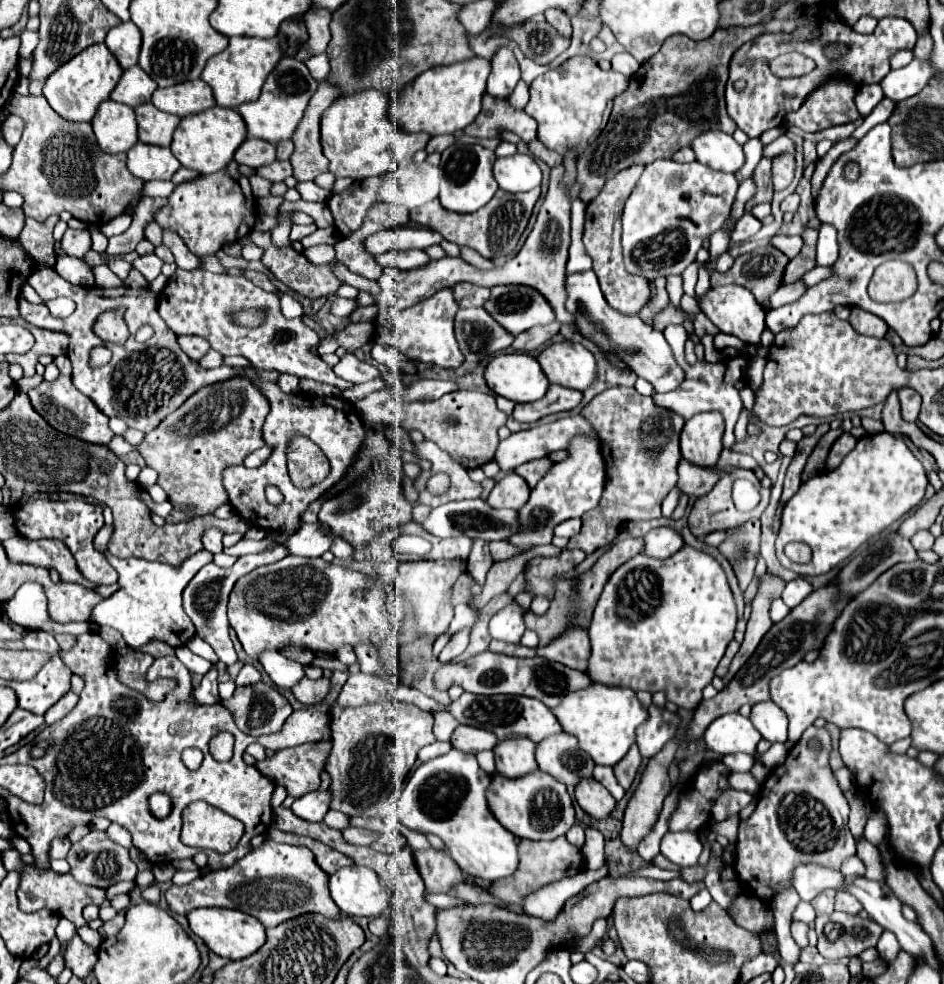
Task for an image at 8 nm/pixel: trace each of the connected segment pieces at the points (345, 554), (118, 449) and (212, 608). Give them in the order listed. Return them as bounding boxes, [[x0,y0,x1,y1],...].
[[331,538,353,560],[109,436,135,456],[183,544,287,666]]

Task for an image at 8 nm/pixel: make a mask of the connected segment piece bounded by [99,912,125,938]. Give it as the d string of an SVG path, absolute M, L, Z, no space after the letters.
M119 912L113 920L109 920L109 922L105 922L103 926L101 926L101 936L103 938L111 938L111 936L117 936L117 932L121 930L121 926L123 926L123 922L125 922L125 912Z

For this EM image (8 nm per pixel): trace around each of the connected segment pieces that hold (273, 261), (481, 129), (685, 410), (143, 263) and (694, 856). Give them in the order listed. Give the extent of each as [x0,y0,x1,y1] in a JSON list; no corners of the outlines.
[[249,230,341,298],[465,94,537,142],[655,324,749,448],[133,254,163,282],[661,832,703,868]]

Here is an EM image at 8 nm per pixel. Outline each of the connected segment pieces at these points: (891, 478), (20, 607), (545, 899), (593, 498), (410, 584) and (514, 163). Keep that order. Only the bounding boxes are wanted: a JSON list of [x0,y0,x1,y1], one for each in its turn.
[[775,432,927,576],[3,582,91,634],[523,866,609,920],[509,438,605,546],[393,560,465,636],[493,154,541,192]]

